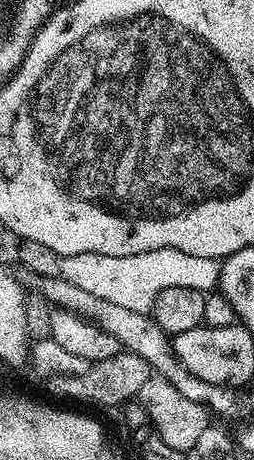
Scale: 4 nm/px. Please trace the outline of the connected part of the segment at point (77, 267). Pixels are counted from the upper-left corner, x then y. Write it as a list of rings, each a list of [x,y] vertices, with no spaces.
[[[157,248],[156,250],[123,256],[105,256],[97,252],[81,252],[76,258],[70,259],[69,266],[71,266],[70,281],[77,283],[81,288],[85,288],[85,292],[89,292],[109,304],[121,304],[121,308],[129,308],[133,312],[141,312],[142,314],[150,311],[151,305],[157,300],[157,296],[161,296],[161,292],[165,292],[165,288],[184,286],[185,288],[211,292],[219,284],[220,263],[216,259],[209,256],[193,256],[189,252],[181,252],[177,248]]]

